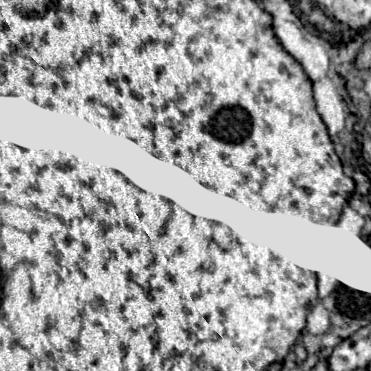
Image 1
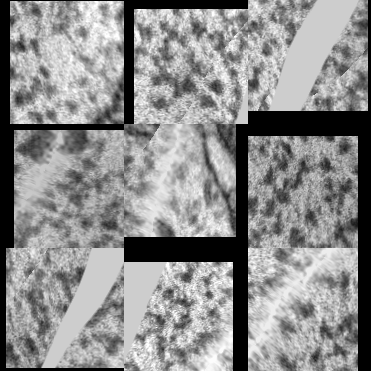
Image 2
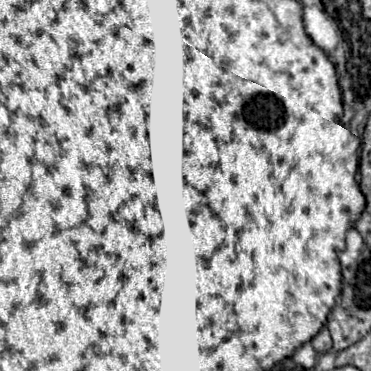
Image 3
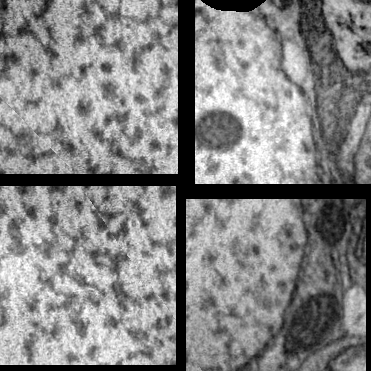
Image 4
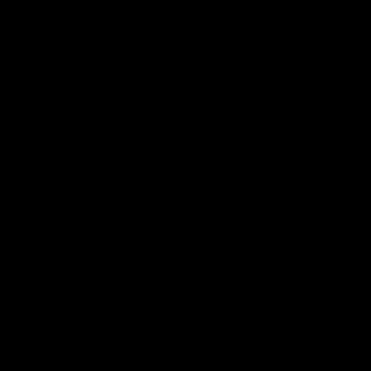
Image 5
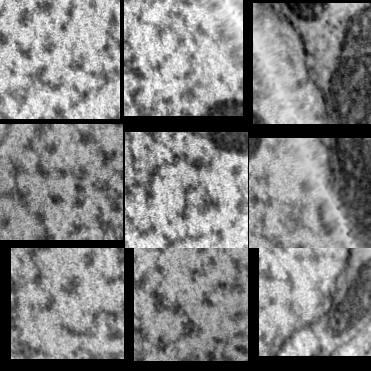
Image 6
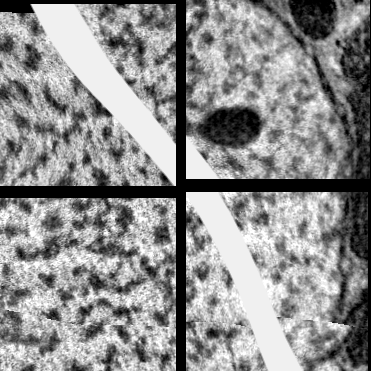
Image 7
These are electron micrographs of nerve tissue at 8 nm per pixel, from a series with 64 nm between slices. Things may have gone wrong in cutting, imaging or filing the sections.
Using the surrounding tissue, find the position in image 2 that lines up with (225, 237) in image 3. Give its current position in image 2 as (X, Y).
(226, 365)

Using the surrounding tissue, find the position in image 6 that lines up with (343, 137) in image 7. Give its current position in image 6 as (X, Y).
(322, 145)

